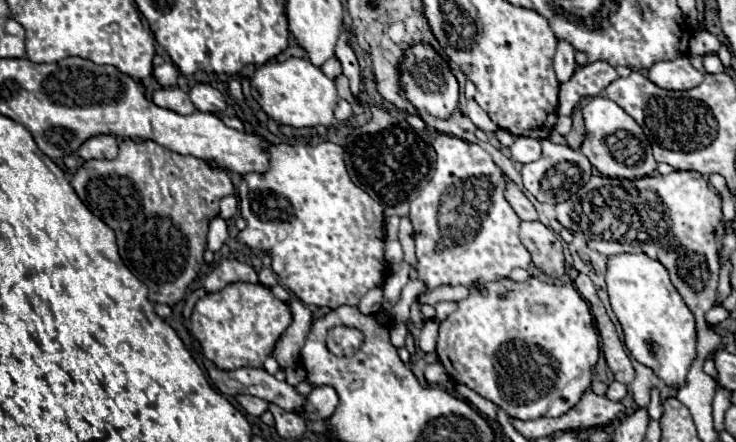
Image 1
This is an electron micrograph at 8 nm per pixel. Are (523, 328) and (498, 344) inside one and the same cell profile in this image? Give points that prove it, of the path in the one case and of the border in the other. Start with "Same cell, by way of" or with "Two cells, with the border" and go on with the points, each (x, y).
Same cell, by way of (507, 338)

